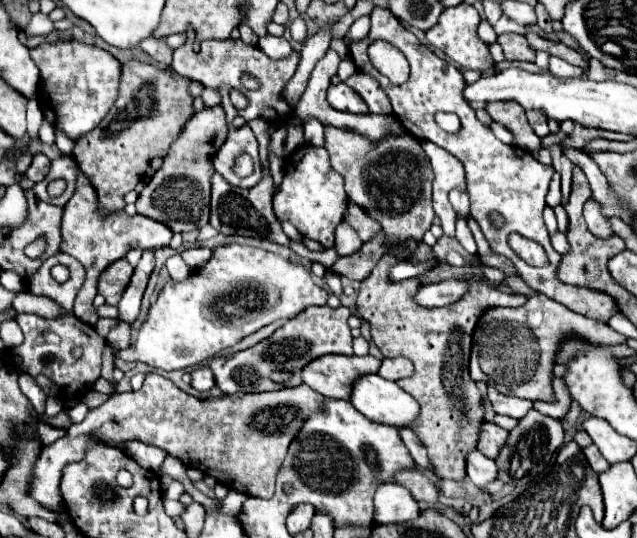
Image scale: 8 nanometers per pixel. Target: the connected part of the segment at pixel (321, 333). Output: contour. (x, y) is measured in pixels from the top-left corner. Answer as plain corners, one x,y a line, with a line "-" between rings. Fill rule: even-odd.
312,306
300,312
296,318
280,326
270,338
258,342
256,346
236,352
230,358
216,356
210,360
210,370
218,388
224,394
234,392
268,392
282,390
290,386
300,386
300,370
318,356
324,354
354,354
352,336
348,326
350,310
340,306
332,310
330,306

